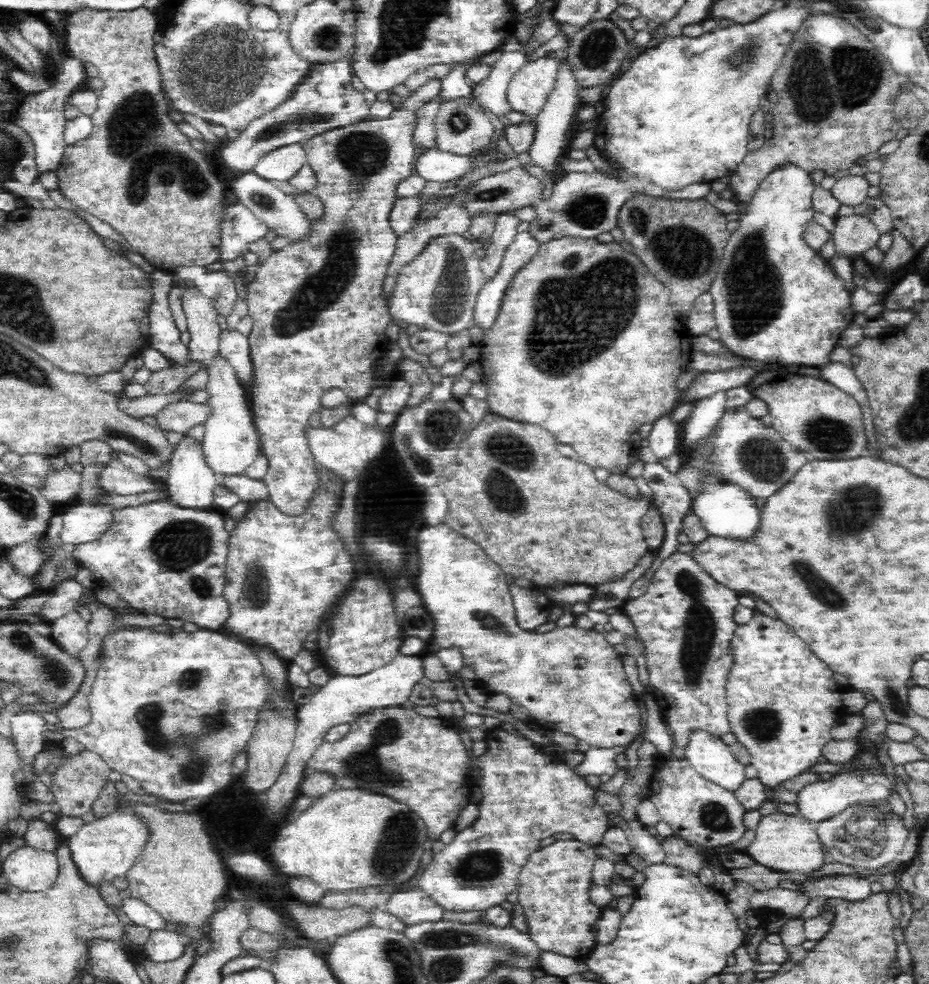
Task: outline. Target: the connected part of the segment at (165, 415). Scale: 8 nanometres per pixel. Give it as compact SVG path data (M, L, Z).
M184 400L166 404L153 414L156 430L162 434L176 432L182 434L196 424L203 423L208 416L208 407L203 404L192 404Z

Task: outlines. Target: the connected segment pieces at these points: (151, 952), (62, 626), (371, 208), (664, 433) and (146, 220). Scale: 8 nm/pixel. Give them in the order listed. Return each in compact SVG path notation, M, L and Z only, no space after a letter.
M162 928L152 931L142 951L145 958L150 962L162 964L180 958L183 955L184 948L177 934Z
M76 607L69 611L68 614L64 614L59 620L50 624L52 628L50 638L76 657L90 640L89 624L82 619Z
M428 78L426 84L418 88L411 97L404 100L405 110L400 113L392 113L389 118L385 120L362 120L355 124L348 125L336 130L328 130L308 142L303 142L303 148L307 155L308 163L316 173L316 184L314 193L318 195L321 200L322 214L320 218L310 221L310 228L303 237L298 237L291 241L290 244L280 250L273 251L264 262L259 262L255 268L252 280L247 282L246 300L247 300L247 315L251 318L252 326L247 334L248 350L250 355L249 381L244 386L245 394L251 410L251 419L256 429L261 455L267 460L267 469L262 478L269 492L269 498L274 501L274 504L280 507L284 513L294 514L299 513L303 506L308 502L312 490L315 489L316 477L314 476L311 464L314 462L313 456L307 447L306 439L303 437L303 428L308 425L308 418L310 415L320 410L321 398L324 393L331 388L340 388L343 390L348 400L353 404L360 404L366 402L366 398L373 390L372 385L372 370L376 367L377 362L383 358L388 350L388 342L390 342L386 335L386 326L390 324L391 320L387 311L387 296L384 294L384 280L388 277L388 268L396 250L397 238L399 237L394 232L389 224L389 214L392 211L394 203L398 198L398 188L407 176L411 175L411 164L414 159L414 149L410 145L410 134L414 125L414 117L412 112L423 109L428 102L440 98L443 94L443 85L445 78Z
M664 416L653 423L654 426L645 443L652 449L658 460L670 458L678 451L678 425L669 421L669 416Z
M140 8L124 12L78 12L68 19L66 44L70 54L96 65L104 82L99 106L91 118L93 134L68 146L59 164L59 190L80 213L112 226L126 237L155 268L167 272L178 267L205 267L219 260L221 236L227 200L227 185L213 172L214 165L204 159L191 144L192 140L178 128L172 118L171 103L163 90L163 79L156 60L154 34L160 27L157 9Z

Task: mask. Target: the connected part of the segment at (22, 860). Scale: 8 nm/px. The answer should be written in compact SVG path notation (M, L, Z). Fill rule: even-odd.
M22 846L4 858L3 871L10 885L24 892L40 892L53 885L58 865L53 852Z

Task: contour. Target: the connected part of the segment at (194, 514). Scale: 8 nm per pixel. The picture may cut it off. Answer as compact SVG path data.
M168 498L112 511L112 526L100 538L78 543L74 548L77 566L90 571L95 588L114 590L142 615L180 619L184 623L195 623L200 629L223 630L229 618L229 604L223 594L227 584L225 570L229 532L224 530L224 518L220 511L184 507Z

